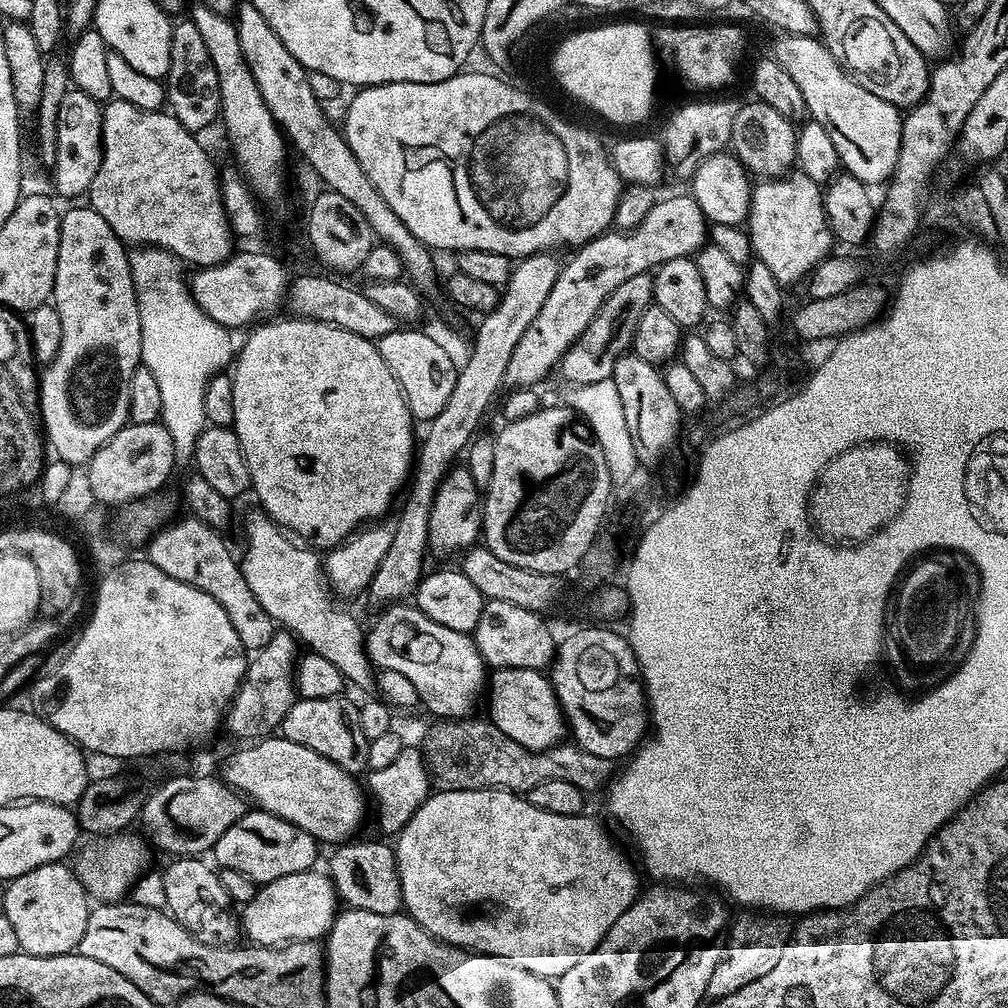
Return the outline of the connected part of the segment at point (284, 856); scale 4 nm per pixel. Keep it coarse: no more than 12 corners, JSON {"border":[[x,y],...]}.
{"border":[[248,810],[210,852],[258,886],[315,865],[318,841]]}

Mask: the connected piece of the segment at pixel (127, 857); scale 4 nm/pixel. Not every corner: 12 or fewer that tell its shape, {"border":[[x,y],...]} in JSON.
{"border":[[135,831],[93,839],[74,871],[96,902],[120,902],[149,871]]}

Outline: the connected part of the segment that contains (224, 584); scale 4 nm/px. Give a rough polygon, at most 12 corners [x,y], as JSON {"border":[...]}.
{"border":[[191,514],[146,558],[210,594],[252,654],[278,631],[221,533]]}

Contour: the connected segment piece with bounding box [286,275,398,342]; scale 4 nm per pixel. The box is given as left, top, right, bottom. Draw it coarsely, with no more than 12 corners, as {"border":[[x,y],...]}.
{"border":[[328,276],[289,283],[293,317],[373,342],[398,321],[359,287]]}

